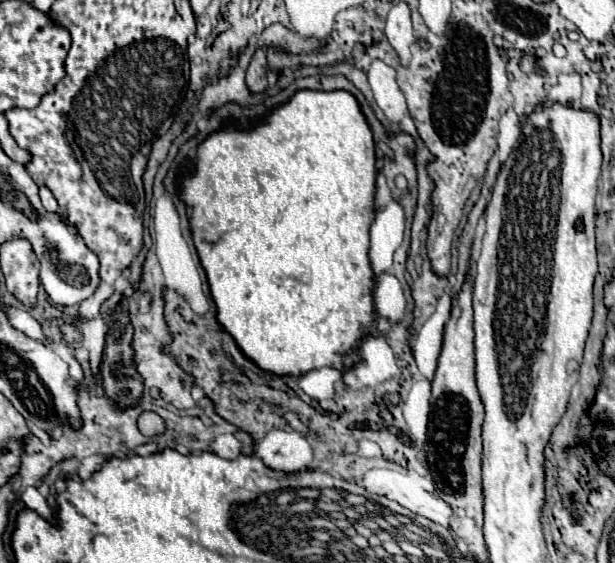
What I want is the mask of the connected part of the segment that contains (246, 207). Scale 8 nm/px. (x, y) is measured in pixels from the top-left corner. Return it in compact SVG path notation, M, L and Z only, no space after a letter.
M299 90L287 104L279 106L263 124L255 130L239 132L235 128L225 128L211 134L195 156L197 172L185 176L181 182L181 200L189 208L189 222L193 230L195 248L203 260L207 272L209 290L217 306L219 324L235 338L239 348L247 358L251 358L259 368L273 374L307 374L323 366L343 368L351 364L351 352L361 346L361 336L377 332L377 316L371 312L373 306L373 270L369 266L369 226L373 222L373 190L375 190L375 148L373 134L367 126L365 116L359 110L357 100L345 90L317 92L317 90Z

